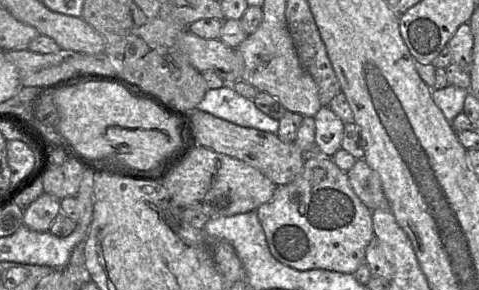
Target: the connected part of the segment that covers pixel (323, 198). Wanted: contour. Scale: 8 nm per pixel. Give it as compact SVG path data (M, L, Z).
M305 155L299 175L291 183L277 186L272 199L256 212L271 254L299 271L325 269L354 274L375 236L372 211L353 191L347 173L328 156Z

